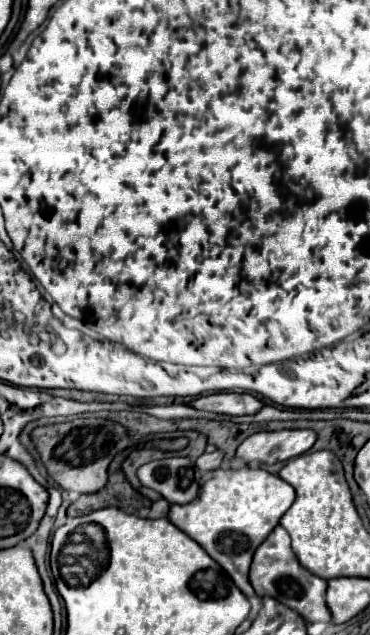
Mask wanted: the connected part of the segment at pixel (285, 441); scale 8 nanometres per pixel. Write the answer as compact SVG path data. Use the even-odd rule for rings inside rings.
M280 430L280 432L258 432L248 436L236 450L236 456L240 456L244 462L264 462L264 464L274 464L276 460L284 462L288 458L296 458L300 454L304 454L306 450L312 448L316 440L316 432L314 430Z

